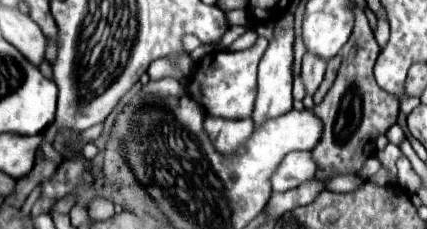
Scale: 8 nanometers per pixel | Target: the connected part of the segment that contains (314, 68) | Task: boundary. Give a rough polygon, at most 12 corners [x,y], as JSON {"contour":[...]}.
{"contour":[[304,54],[302,80],[308,96],[318,90],[326,62]]}

